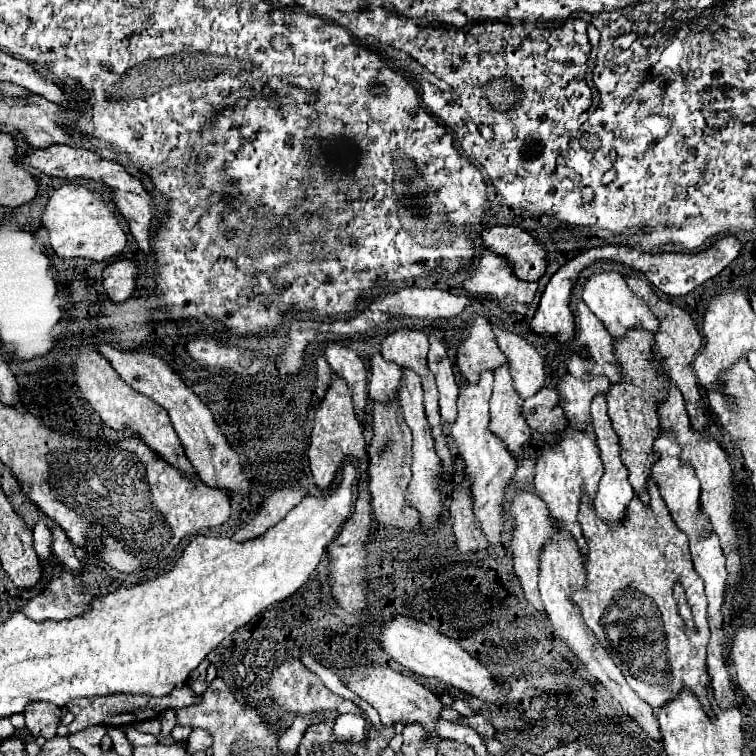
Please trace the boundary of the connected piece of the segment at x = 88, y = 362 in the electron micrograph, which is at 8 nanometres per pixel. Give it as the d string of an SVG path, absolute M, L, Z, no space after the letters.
M81 348L79 360L75 366L75 378L77 378L77 386L81 388L85 400L97 410L97 414L109 428L113 428L113 430L129 428L133 432L133 436L141 438L153 452L157 452L157 456L161 456L165 462L169 462L171 466L181 470L183 476L187 476L187 478L197 476L195 468L191 466L191 462L185 456L185 448L169 420L169 414L165 412L165 408L161 408L151 398L147 398L147 396L139 394L137 390L133 390L131 386L127 386L101 354L97 354L91 348Z

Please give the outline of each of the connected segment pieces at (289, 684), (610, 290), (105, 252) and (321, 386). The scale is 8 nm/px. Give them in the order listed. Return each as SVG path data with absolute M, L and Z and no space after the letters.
M289 660L289 662L285 662L285 664L281 664L279 668L273 670L273 676L271 676L271 682L269 682L269 694L271 694L271 700L275 704L281 704L289 712L297 712L297 714L309 714L309 712L315 712L315 710L337 710L339 714L353 712L353 714L365 716L363 710L357 708L351 700L345 700L345 698L329 692L329 688L323 686L319 676L313 674L311 670L307 670L299 660Z
M603 272L603 274L589 276L583 286L583 302L603 322L603 326L613 338L623 338L631 328L643 328L651 334L657 332L657 318L649 312L649 308L637 296L633 296L625 278L617 272Z
M71 182L57 188L49 196L49 202L41 214L41 222L49 230L51 248L61 260L87 258L93 262L103 262L119 254L127 244L127 236L119 226L119 220L111 210L109 200L103 200L101 194L95 194L89 188Z
M319 356L317 358L317 394L321 398L325 398L325 392L329 388L329 380L331 378L333 378L333 370L331 370L329 362L323 356Z

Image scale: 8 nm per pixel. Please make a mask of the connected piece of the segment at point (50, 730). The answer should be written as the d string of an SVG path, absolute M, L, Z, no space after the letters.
M29 704L25 712L25 722L27 722L27 732L31 736L43 736L43 738L53 738L57 734L57 726L61 724L61 708L55 704Z

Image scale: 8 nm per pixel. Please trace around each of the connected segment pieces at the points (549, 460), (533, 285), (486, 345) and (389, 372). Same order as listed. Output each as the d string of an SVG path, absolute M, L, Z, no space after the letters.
M567 426L561 432L559 444L545 446L541 456L537 458L537 468L535 468L537 496L547 504L547 508L549 508L551 516L557 520L557 524L577 540L581 556L585 556L585 552L587 552L587 542L581 534L581 528L579 528L579 522L577 522L577 512L579 512L581 498L585 494L593 502L601 476L603 476L603 464L601 464L599 448L595 444L593 434L573 430L571 426Z
M491 252L477 258L475 274L463 282L463 288L469 294L485 294L499 302L515 298L517 314L525 314L529 308L527 304L531 304L537 294L537 282L519 280L513 274L509 260L503 260Z
M483 316L475 318L475 322L469 328L467 340L459 344L457 366L463 378L469 384L477 384L481 372L485 370L495 372L505 362L507 362L505 354L497 348L497 340L493 336L489 322Z
M375 354L371 360L371 380L369 380L369 396L371 400L393 400L401 388L403 370L397 364L383 360L381 354Z

